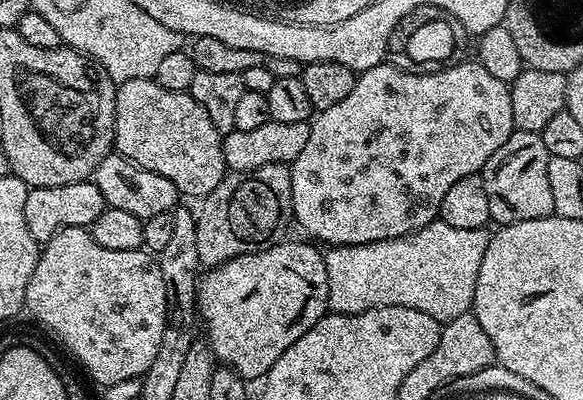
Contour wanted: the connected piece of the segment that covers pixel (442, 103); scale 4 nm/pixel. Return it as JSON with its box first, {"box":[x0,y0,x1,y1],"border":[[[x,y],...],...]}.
{"box":[289,60,513,247],"border":[[[457,60],[452,64],[442,65],[435,72],[426,74],[412,70],[400,70],[392,64],[382,64],[362,70],[357,74],[355,88],[339,104],[331,104],[331,108],[320,111],[309,122],[309,135],[303,152],[289,166],[291,196],[293,197],[292,217],[306,230],[310,239],[318,243],[325,242],[326,247],[330,246],[354,246],[355,244],[371,244],[379,240],[391,240],[399,236],[407,236],[427,224],[438,221],[443,196],[455,184],[455,180],[463,180],[463,176],[480,174],[485,169],[487,160],[506,142],[513,134],[513,113],[511,112],[511,96],[509,86],[503,80],[495,80],[487,68],[483,68],[476,60]]]}

